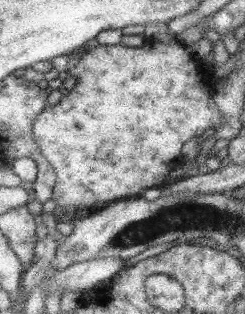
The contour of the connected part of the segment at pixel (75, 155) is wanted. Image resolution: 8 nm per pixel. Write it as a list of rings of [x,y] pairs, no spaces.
[[[146,40],[141,47],[129,47],[122,42],[115,45],[97,45],[92,49],[82,47],[75,49],[69,56],[67,63],[67,72],[69,76],[76,76],[76,85],[69,90],[68,94],[63,95],[60,102],[56,105],[47,105],[41,111],[41,114],[35,118],[33,122],[33,137],[35,143],[39,145],[39,151],[45,155],[45,159],[49,164],[53,165],[53,170],[57,173],[57,178],[53,187],[52,197],[57,206],[67,210],[69,213],[75,211],[99,209],[102,206],[124,199],[127,197],[140,196],[142,191],[149,187],[161,187],[165,183],[165,177],[176,164],[183,160],[181,148],[187,140],[200,136],[203,132],[207,132],[209,128],[217,129],[223,124],[223,115],[219,111],[219,107],[215,104],[212,93],[207,92],[207,86],[211,87],[209,81],[209,72],[197,69],[198,61],[193,56],[192,48],[180,43],[179,41],[171,41],[170,43]]]

